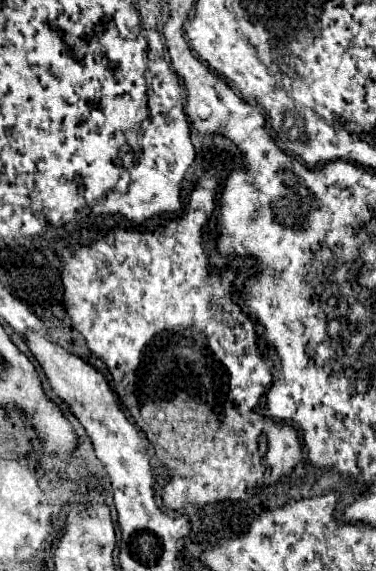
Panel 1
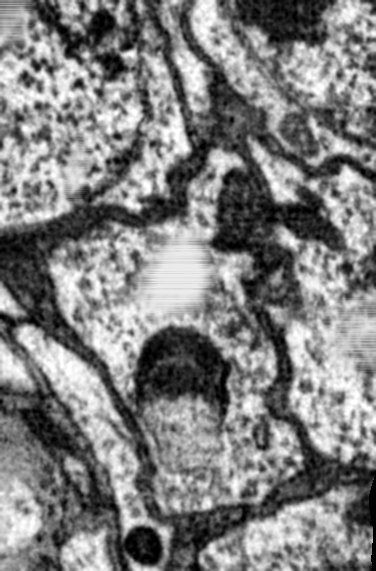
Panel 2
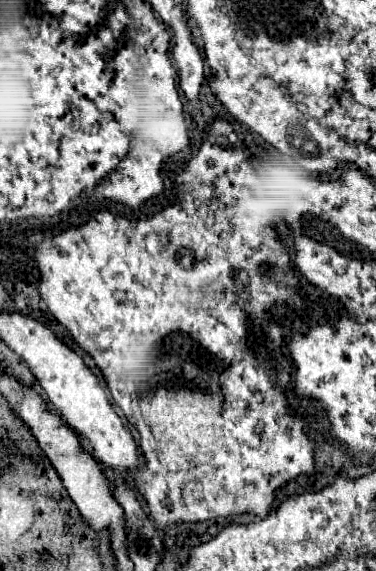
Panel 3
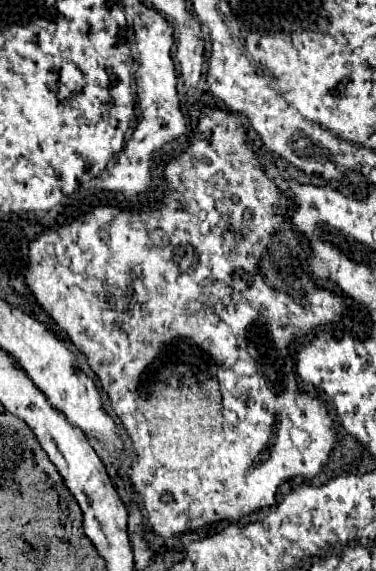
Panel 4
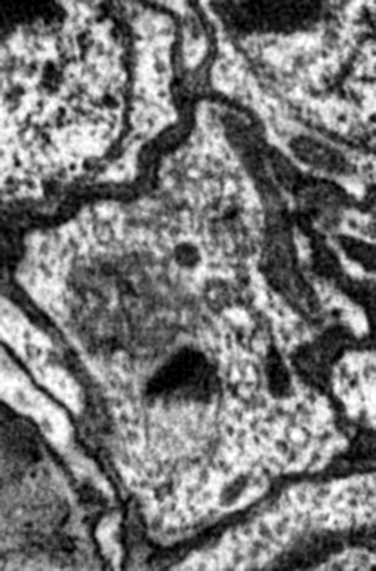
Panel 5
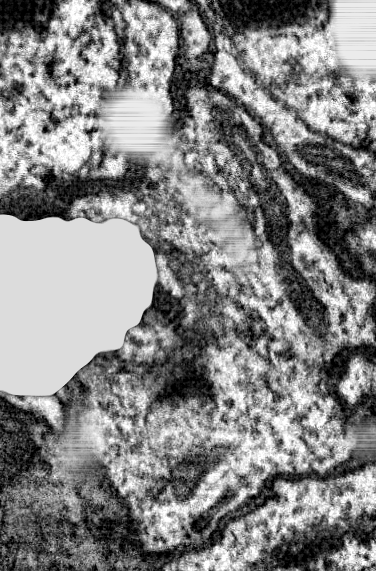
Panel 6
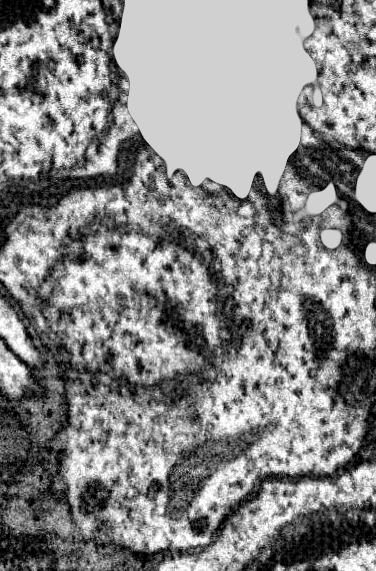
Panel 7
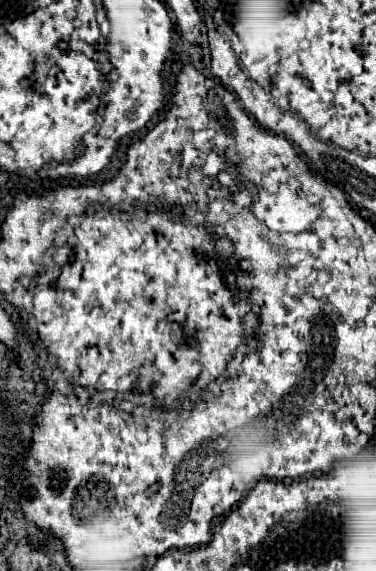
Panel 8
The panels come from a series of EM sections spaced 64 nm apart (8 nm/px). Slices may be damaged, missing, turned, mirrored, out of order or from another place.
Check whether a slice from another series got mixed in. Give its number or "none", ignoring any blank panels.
none

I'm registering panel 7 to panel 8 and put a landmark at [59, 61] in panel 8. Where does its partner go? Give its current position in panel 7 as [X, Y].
[59, 61]

